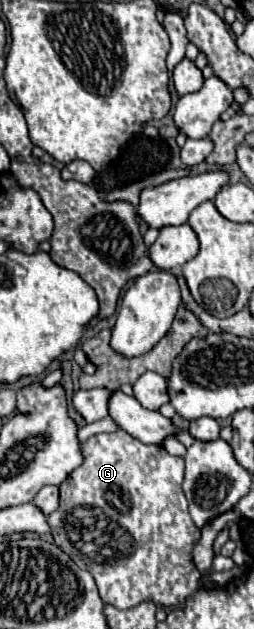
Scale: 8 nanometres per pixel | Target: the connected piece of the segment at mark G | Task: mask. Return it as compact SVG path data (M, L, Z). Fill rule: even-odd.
M122 430L88 438L82 442L82 456L82 466L60 484L60 508L48 516L54 542L78 568L86 568L94 576L102 600L120 610L146 600L160 606L184 604L200 588L200 572L192 560L192 548L200 538L200 530L190 518L188 502L180 488L184 458L170 456L162 446L142 444Z

